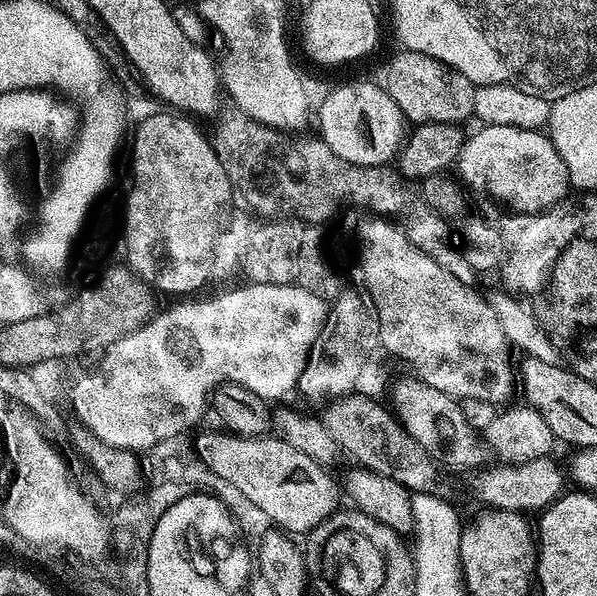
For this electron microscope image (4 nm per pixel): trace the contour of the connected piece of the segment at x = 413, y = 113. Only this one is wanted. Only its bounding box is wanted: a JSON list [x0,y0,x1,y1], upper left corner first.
[384,49,475,125]

